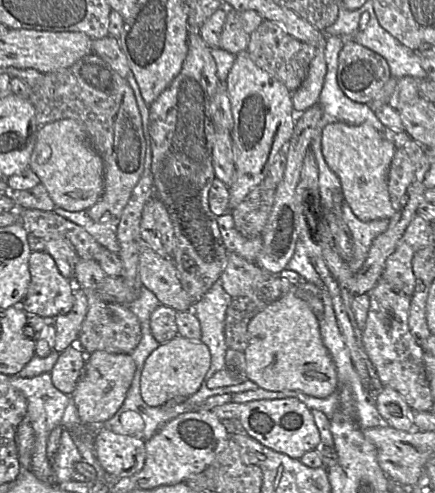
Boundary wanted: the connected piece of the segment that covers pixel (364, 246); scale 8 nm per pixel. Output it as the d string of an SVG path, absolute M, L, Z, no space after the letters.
M341 191L339 192L339 198L341 199L342 216L353 240L353 257L349 263L349 268L352 273L356 273L363 266L374 239L387 229L390 219L361 221L344 201Z

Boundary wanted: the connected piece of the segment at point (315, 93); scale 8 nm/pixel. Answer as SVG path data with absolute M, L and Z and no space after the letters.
M325 45L316 46L317 52L305 80L292 92L293 108L298 112L303 112L319 102L327 73L324 47Z

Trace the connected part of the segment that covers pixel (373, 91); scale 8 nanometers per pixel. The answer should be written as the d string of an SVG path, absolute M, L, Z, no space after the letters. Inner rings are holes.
M346 40L338 56L337 82L348 98L369 104L391 77L384 57L353 40Z

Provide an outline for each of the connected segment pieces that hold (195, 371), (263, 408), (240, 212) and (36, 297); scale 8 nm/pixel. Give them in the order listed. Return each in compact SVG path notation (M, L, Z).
M177 335L146 359L140 379L141 397L148 406L164 405L174 397L188 398L200 389L210 365L211 354L206 344Z
M294 397L283 399L255 400L246 403L233 401L215 407L213 413L219 419L237 419L249 435L264 446L277 452L299 459L306 452L315 449L320 442L312 410Z
M269 175L231 213L235 228L246 238L262 236L279 182Z
M44 251L31 252L29 258L30 283L19 306L27 315L39 315L45 319L67 313L73 305L76 287L73 279L65 278L58 270L51 255Z

